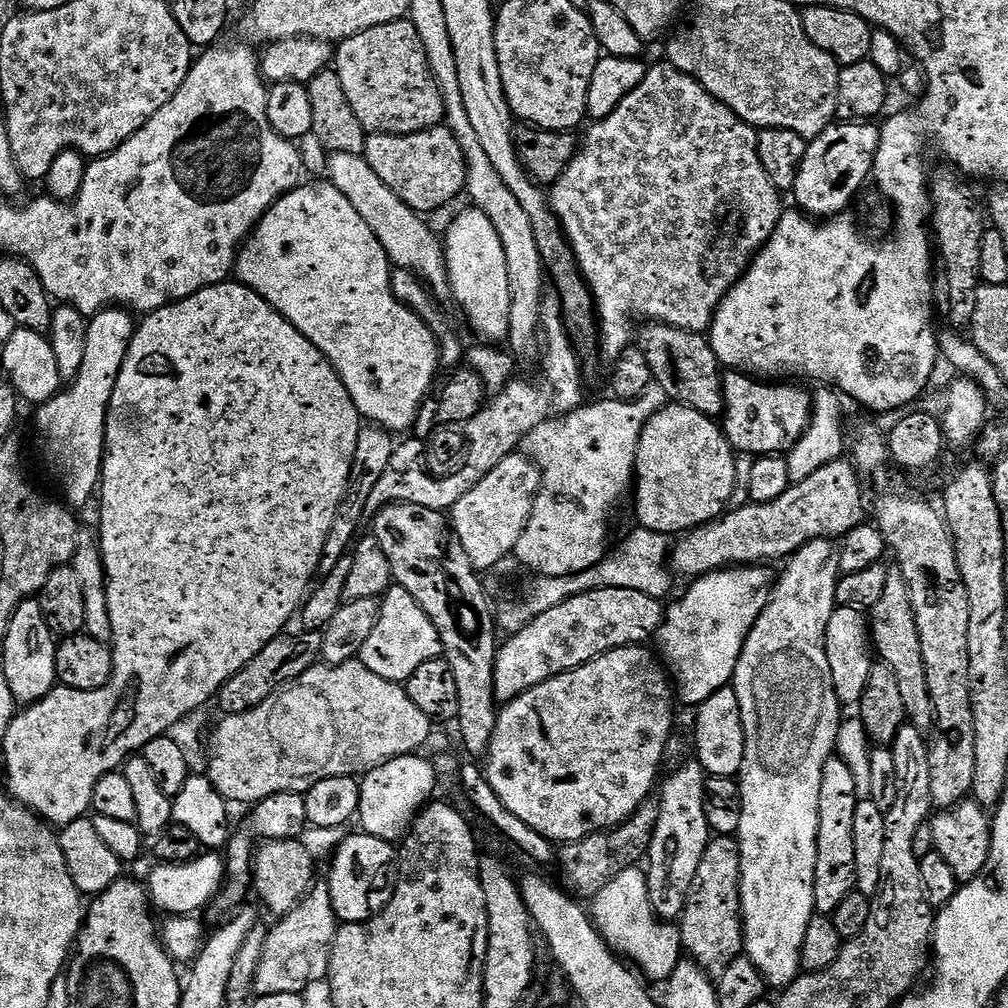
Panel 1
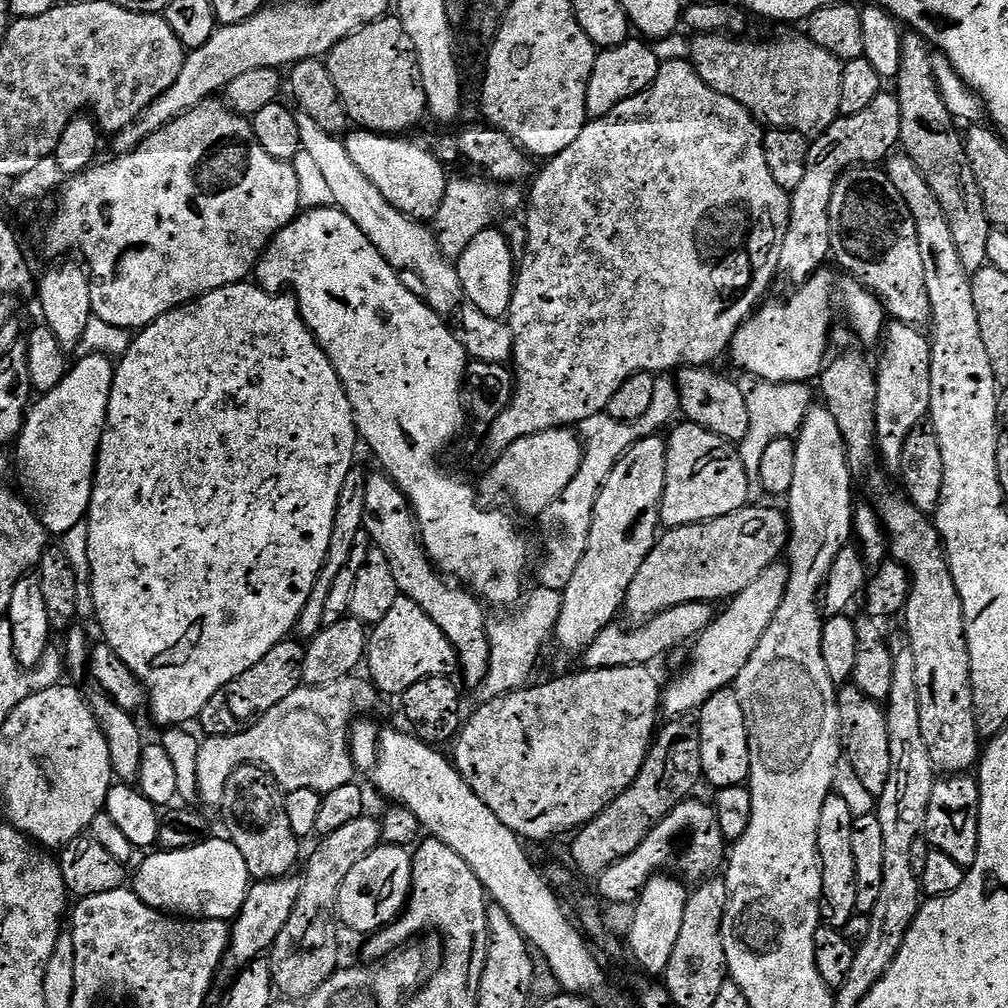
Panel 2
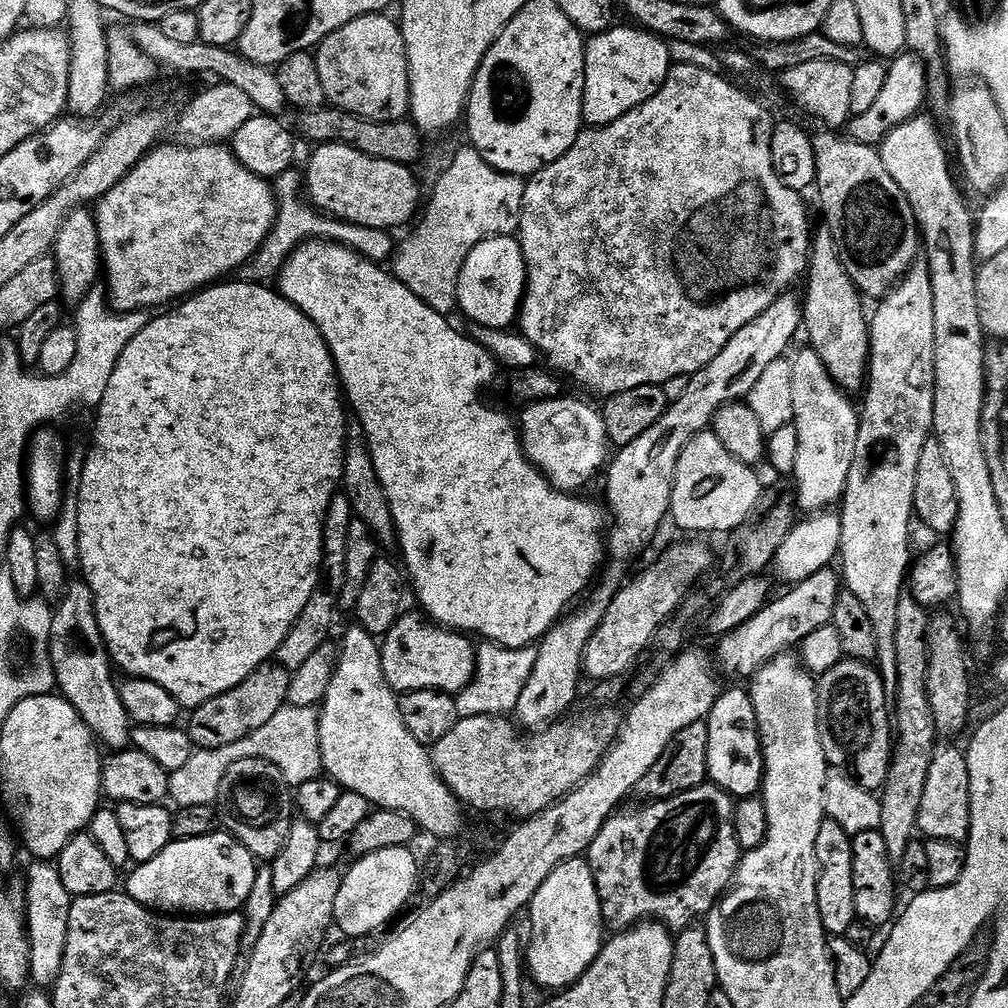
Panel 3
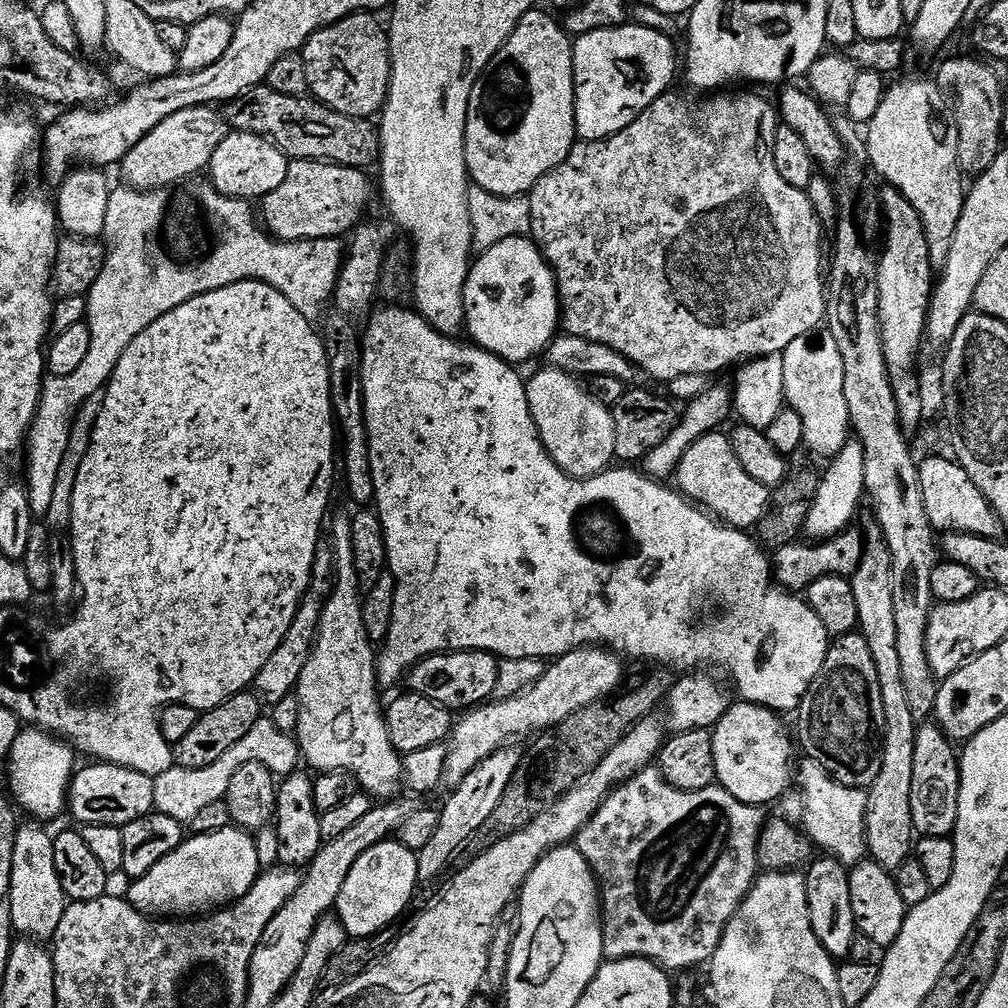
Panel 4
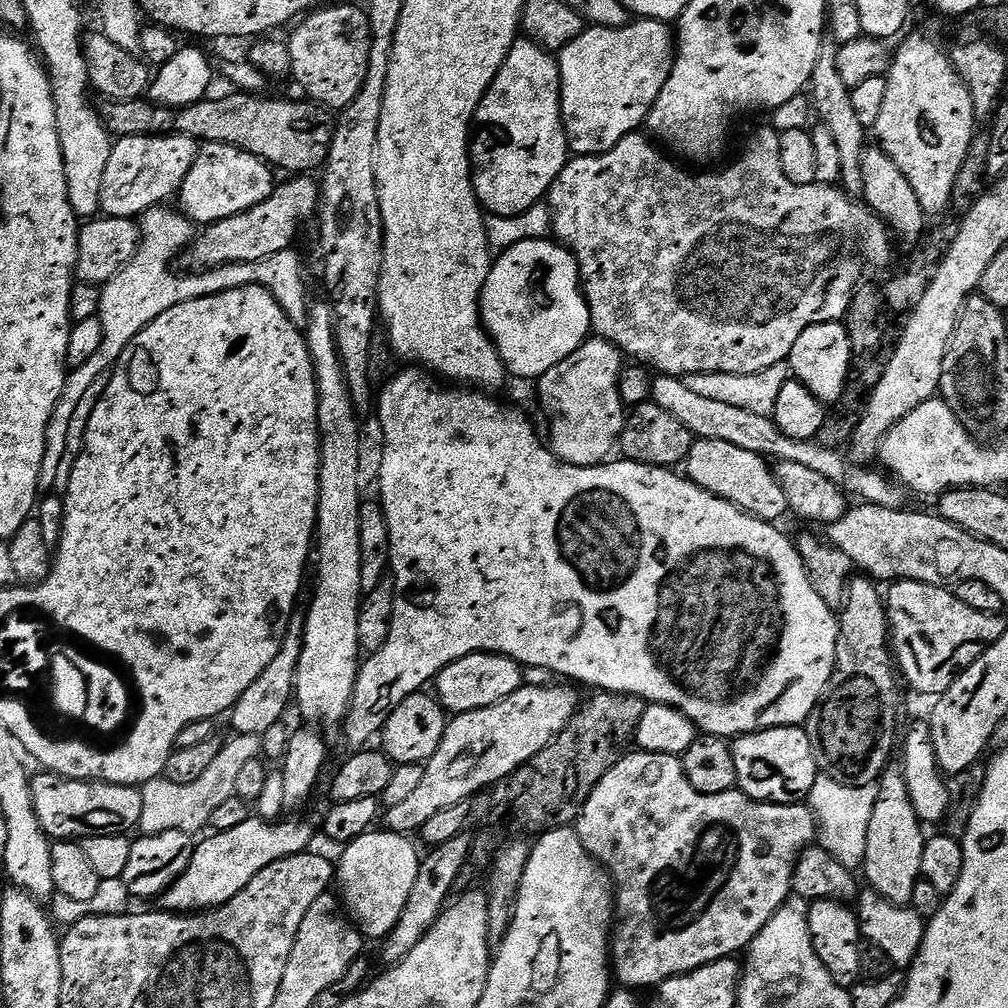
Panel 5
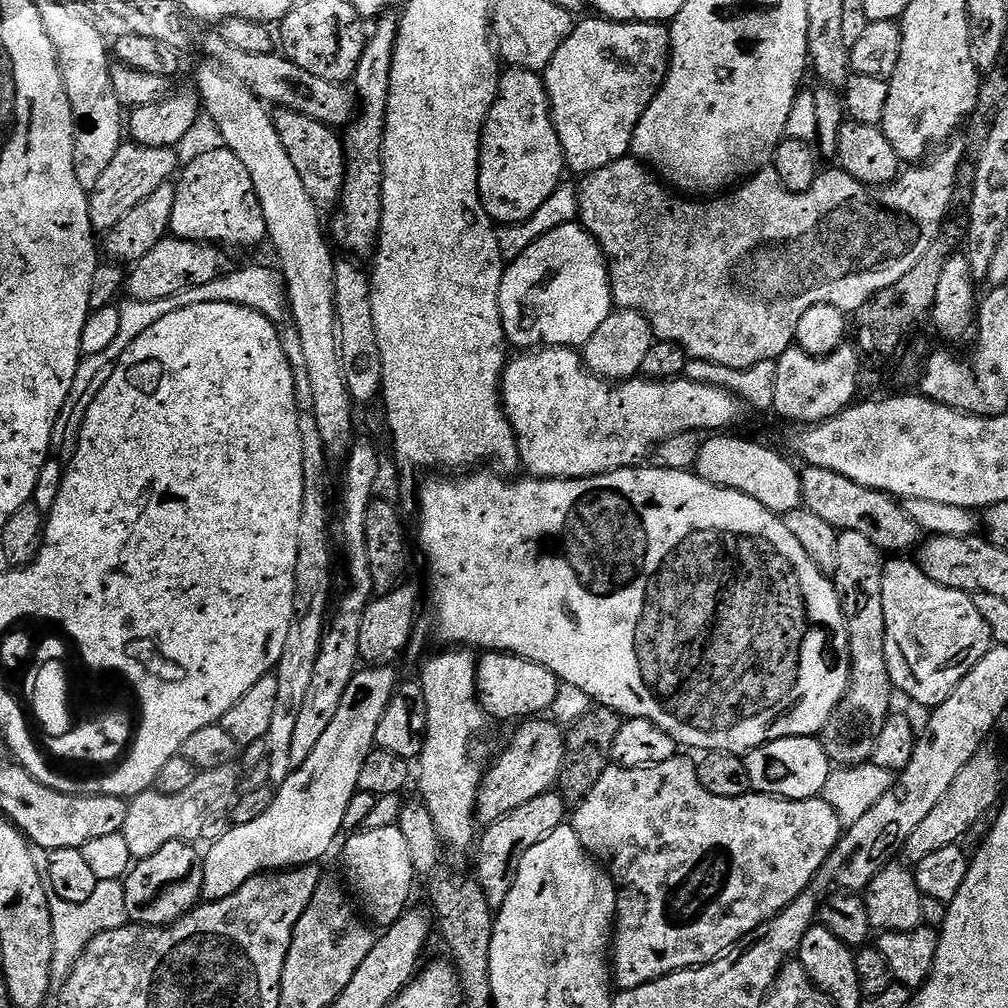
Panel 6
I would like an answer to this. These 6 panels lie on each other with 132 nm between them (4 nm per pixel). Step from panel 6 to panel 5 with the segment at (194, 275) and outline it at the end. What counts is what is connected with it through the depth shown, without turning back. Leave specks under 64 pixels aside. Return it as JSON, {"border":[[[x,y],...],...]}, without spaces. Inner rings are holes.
{"border":[[[296,174],[284,185],[273,187],[270,198],[266,202],[258,202],[250,210],[242,214],[234,214],[230,218],[222,218],[218,222],[207,225],[193,239],[186,252],[193,269],[207,270],[221,268],[224,264],[245,264],[258,262],[262,258],[270,258],[270,254],[289,251],[300,232],[300,220],[307,216],[315,217],[320,207],[320,184],[312,181],[308,174]]]}

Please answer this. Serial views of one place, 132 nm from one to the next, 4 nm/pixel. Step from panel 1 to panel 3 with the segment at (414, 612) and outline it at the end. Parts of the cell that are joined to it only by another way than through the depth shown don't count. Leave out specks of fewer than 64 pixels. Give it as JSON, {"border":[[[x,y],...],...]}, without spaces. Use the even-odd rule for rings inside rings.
{"border":[[[401,614],[380,644],[382,674],[397,694],[418,690],[457,694],[475,676],[477,645],[471,642],[467,635],[441,628],[423,615]]]}

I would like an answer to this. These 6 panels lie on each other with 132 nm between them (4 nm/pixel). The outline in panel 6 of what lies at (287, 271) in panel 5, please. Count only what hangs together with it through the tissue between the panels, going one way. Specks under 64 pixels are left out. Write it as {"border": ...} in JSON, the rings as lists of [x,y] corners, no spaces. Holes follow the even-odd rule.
{"border":[[[240,268],[237,272],[229,271],[222,274],[214,282],[192,288],[188,292],[182,292],[174,297],[165,300],[138,301],[131,298],[125,299],[125,304],[119,305],[120,329],[114,342],[102,354],[85,356],[81,359],[73,386],[70,387],[69,396],[61,408],[61,417],[82,416],[90,406],[90,402],[96,397],[96,390],[99,388],[97,376],[103,377],[108,369],[111,369],[125,350],[132,345],[132,341],[139,338],[143,332],[158,318],[166,318],[166,314],[174,314],[174,310],[185,308],[191,304],[201,304],[202,302],[230,302],[231,304],[241,304],[247,308],[252,308],[255,312],[261,312],[266,319],[273,322],[280,322],[286,316],[286,289],[283,279],[275,271],[271,272],[268,268]],[[229,275],[229,276],[228,276]],[[276,275],[276,276],[275,276]],[[96,380],[96,381],[95,381]]]}

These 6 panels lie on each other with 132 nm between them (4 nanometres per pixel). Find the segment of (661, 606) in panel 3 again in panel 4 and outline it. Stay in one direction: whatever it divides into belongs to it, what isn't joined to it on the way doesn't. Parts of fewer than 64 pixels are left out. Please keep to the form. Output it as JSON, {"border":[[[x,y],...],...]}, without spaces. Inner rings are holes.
{"border":[[[604,646],[574,648],[564,656],[555,657],[547,665],[544,676],[519,696],[508,700],[496,698],[465,711],[461,715],[464,717],[455,721],[446,748],[443,783],[448,784],[449,789],[458,787],[486,758],[490,758],[499,748],[516,742],[519,736],[543,734],[549,728],[558,727],[566,718],[570,718],[570,714],[590,706],[596,700],[611,697],[621,687],[620,679],[624,676],[619,659],[621,657],[615,651]]]}

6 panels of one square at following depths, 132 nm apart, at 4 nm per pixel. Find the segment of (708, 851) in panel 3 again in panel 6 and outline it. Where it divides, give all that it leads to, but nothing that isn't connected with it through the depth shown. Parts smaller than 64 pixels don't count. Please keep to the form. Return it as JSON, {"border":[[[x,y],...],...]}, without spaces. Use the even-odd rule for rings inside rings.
{"border":[[[677,754],[666,762],[658,762],[649,768],[621,768],[610,766],[598,778],[598,782],[586,794],[586,798],[575,805],[570,816],[572,829],[578,834],[582,846],[593,860],[599,862],[604,871],[612,877],[616,887],[616,923],[614,935],[610,941],[610,971],[617,989],[637,988],[669,976],[671,972],[681,972],[684,968],[698,968],[709,964],[723,956],[732,945],[746,938],[758,926],[774,918],[794,898],[798,898],[815,881],[817,872],[826,862],[826,858],[834,850],[836,841],[842,835],[842,825],[838,814],[834,814],[834,806],[830,806],[823,798],[815,800],[782,800],[774,796],[749,794],[738,798],[722,798],[718,794],[710,794],[702,782],[698,782],[695,763],[690,759],[683,760]]]}

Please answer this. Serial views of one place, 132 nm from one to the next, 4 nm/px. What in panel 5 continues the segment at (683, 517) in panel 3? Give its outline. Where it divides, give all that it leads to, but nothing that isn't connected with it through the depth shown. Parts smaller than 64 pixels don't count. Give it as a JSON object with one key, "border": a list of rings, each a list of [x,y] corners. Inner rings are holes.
{"border":[[[697,439],[686,461],[686,476],[702,490],[738,506],[749,516],[776,522],[780,515],[788,512],[788,503],[782,486],[776,481],[775,471],[767,464],[765,457],[741,450],[739,446],[730,446],[730,442]]]}

